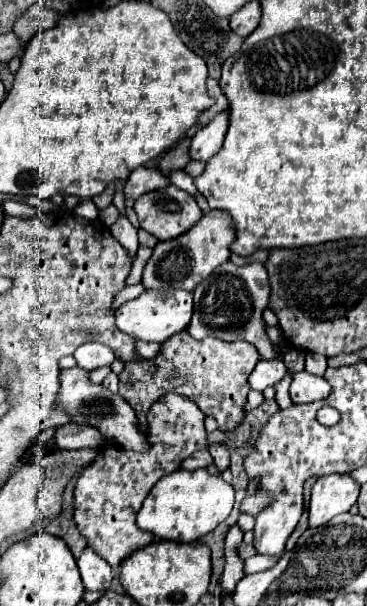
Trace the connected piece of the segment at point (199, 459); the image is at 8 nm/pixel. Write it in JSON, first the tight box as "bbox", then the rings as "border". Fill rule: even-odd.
{"bbox":[182,450,212,470],"border":[[[200,450],[200,452],[192,454],[190,458],[186,458],[186,460],[182,462],[182,468],[184,468],[184,470],[196,470],[196,468],[206,468],[206,466],[210,466],[210,464],[212,464],[210,452],[208,452],[208,450]]]}

